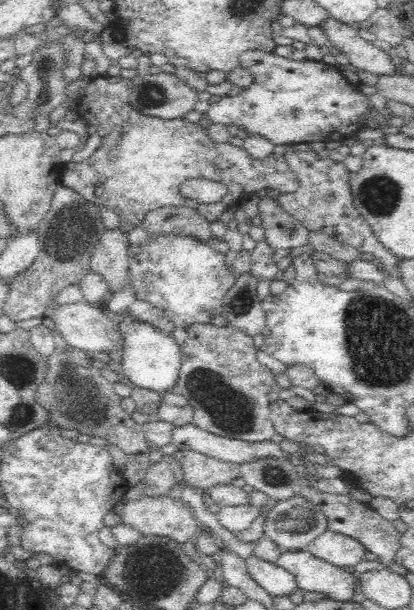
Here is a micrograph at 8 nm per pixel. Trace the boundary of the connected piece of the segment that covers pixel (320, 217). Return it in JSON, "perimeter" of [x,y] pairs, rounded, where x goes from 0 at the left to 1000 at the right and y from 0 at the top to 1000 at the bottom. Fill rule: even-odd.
{"perimeter":[[[703,244],[688,252],[700,274],[722,293],[722,311],[713,316],[679,318],[671,334],[698,352],[705,352],[746,380],[790,384],[831,400],[848,402],[872,416],[911,421],[930,441],[959,459],[959,423],[913,393],[899,372],[855,338],[850,311],[845,310],[848,282],[829,266],[804,264],[797,256],[773,261],[768,249],[744,244],[722,248]]]}

